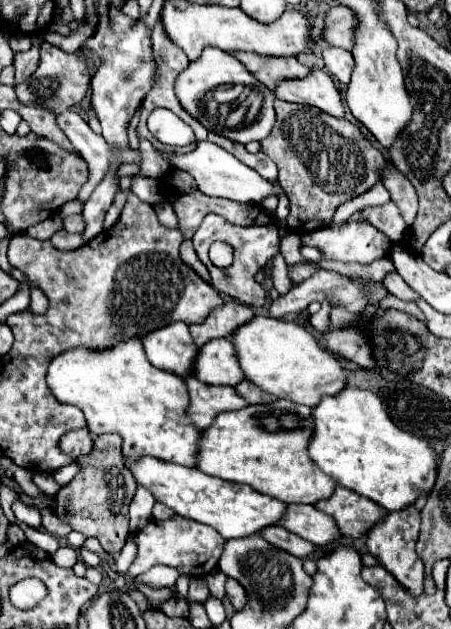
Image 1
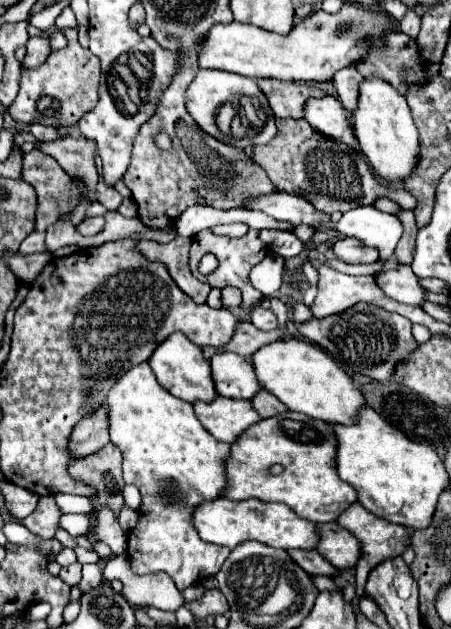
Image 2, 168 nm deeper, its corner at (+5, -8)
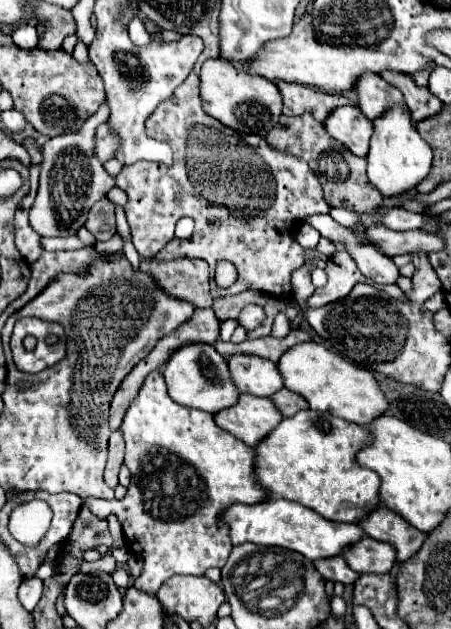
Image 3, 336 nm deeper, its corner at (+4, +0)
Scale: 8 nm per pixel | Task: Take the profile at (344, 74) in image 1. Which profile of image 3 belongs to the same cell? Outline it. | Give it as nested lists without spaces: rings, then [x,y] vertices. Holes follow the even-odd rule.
[[[373,74],[361,76],[355,92],[357,92],[359,110],[369,120],[381,118],[393,106],[403,106],[409,112],[405,100],[403,100],[403,94],[397,88],[389,86],[381,76],[373,76]]]

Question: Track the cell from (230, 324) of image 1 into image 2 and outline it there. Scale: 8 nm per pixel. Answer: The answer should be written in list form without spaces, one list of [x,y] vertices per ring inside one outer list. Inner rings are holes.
[[[240,320],[240,322],[236,324],[234,336],[230,338],[228,344],[224,344],[224,346],[220,346],[220,348],[202,346],[202,354],[204,354],[206,360],[210,360],[216,352],[236,352],[236,354],[240,354],[240,356],[244,356],[244,358],[250,358],[250,354],[252,354],[256,348],[260,348],[260,346],[264,346],[264,344],[270,344],[272,340],[280,340],[280,338],[284,338],[284,336],[286,336],[286,334],[284,334],[280,328],[276,328],[276,330],[272,330],[272,332],[264,332],[264,330],[258,330],[256,326],[252,326],[252,322]]]

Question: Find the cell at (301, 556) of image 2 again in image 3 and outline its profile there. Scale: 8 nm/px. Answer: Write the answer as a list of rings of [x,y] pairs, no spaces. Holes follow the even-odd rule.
[[[335,556],[329,560],[317,560],[315,568],[321,572],[325,580],[335,580],[341,584],[355,584],[355,580],[359,578],[359,574],[349,568],[343,556]]]

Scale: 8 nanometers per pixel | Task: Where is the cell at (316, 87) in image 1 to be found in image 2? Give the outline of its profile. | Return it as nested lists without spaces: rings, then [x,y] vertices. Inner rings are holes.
[[[334,96],[308,98],[304,104],[304,120],[308,120],[312,128],[332,140],[340,140],[352,144],[352,148],[358,148],[358,140],[350,126],[350,116],[344,114],[346,112],[342,104]]]

